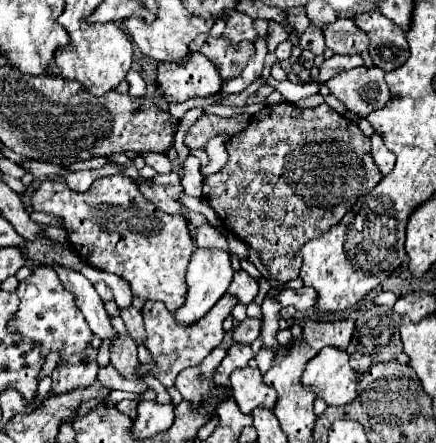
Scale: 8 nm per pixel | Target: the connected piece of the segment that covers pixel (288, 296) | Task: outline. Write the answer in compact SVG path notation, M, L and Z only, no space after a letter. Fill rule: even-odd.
M302 286L300 290L282 290L282 296L278 296L278 300L282 302L282 306L294 306L296 310L308 310L316 304L318 300L318 292L314 292L314 288L310 286Z

